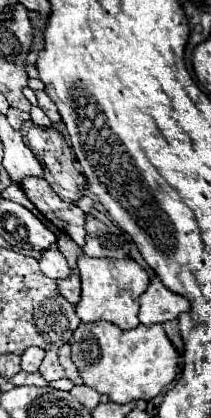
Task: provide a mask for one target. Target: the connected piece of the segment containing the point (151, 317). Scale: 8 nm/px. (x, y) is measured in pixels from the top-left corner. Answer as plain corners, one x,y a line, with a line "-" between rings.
154,278
140,296
140,322
142,324
164,324
166,320
178,318
180,312
188,312
190,302
168,290
158,278

